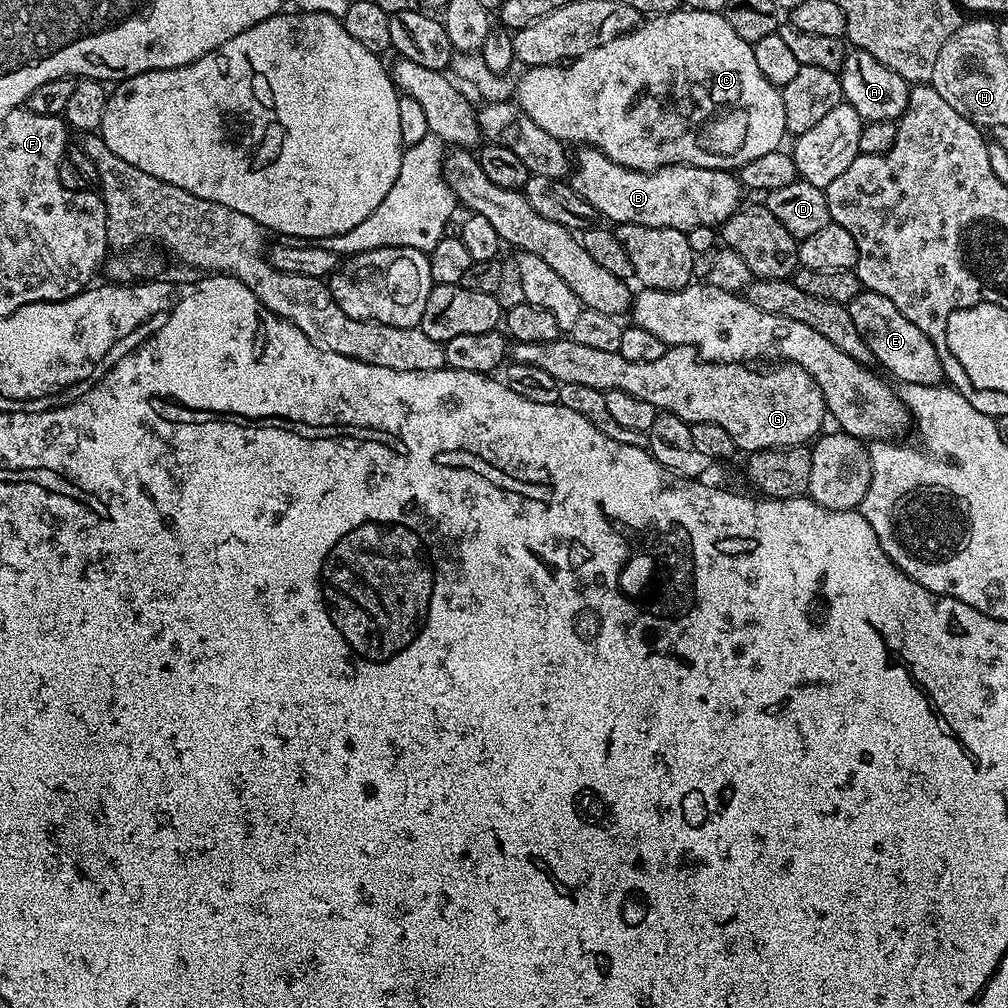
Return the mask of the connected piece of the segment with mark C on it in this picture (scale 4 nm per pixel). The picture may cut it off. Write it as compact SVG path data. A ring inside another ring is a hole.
M719 12L656 14L631 32L575 57L567 66L547 64L523 74L514 84L515 103L546 134L569 145L594 147L616 164L639 172L671 164L739 170L746 162L777 151L786 137L783 91L762 75L752 45L738 38Z

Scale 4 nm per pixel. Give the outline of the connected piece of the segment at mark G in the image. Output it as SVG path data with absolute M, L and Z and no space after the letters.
M561 338L554 342L513 343L510 356L517 364L537 367L546 370L550 378L562 384L574 386L594 386L594 390L605 393L610 390L623 390L625 394L634 394L634 398L642 398L656 408L657 413L669 412L682 418L688 424L698 422L714 422L714 426L722 426L730 438L734 438L737 449L741 453L761 452L767 448L789 448L795 444L807 445L821 435L826 409L822 390L802 370L802 366L787 362L768 366L765 372L759 372L759 367L748 364L709 364L700 359L690 346L665 347L662 358L654 362L630 362L622 358L620 352L610 350L594 350L590 346L582 346L570 338Z

